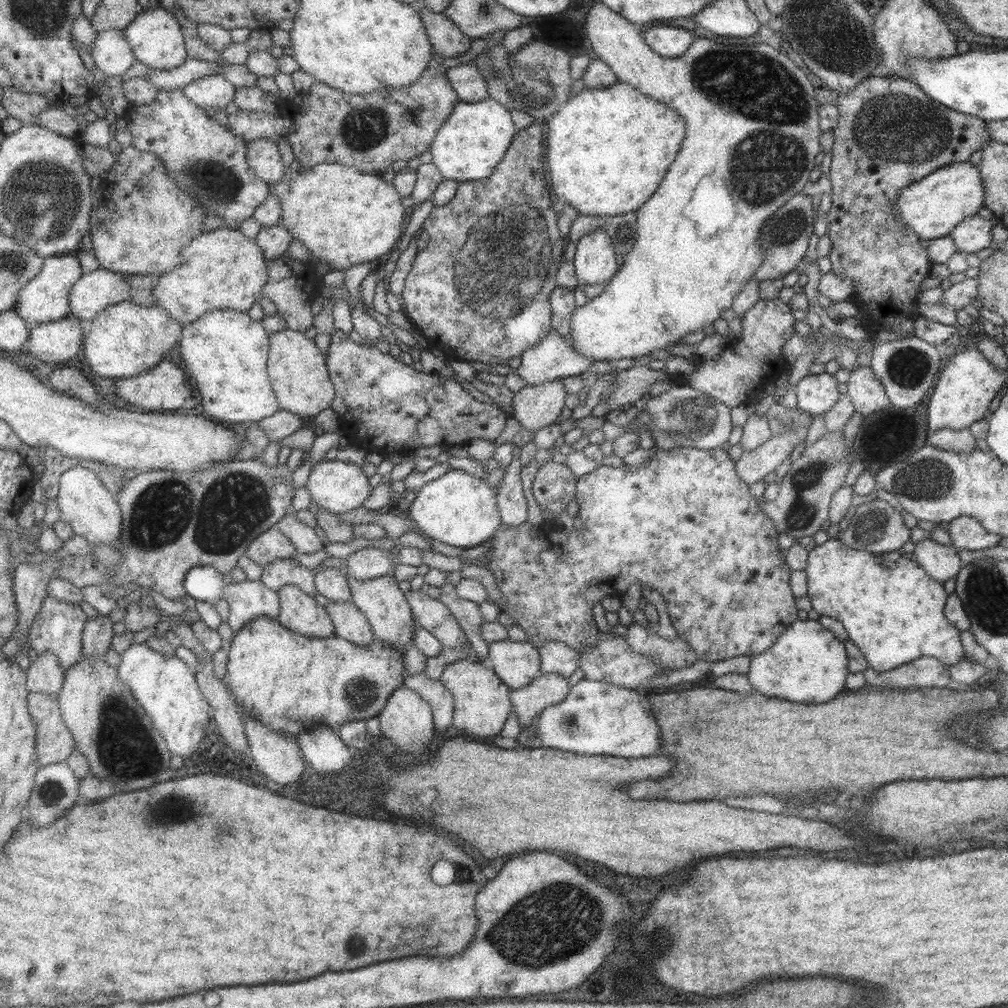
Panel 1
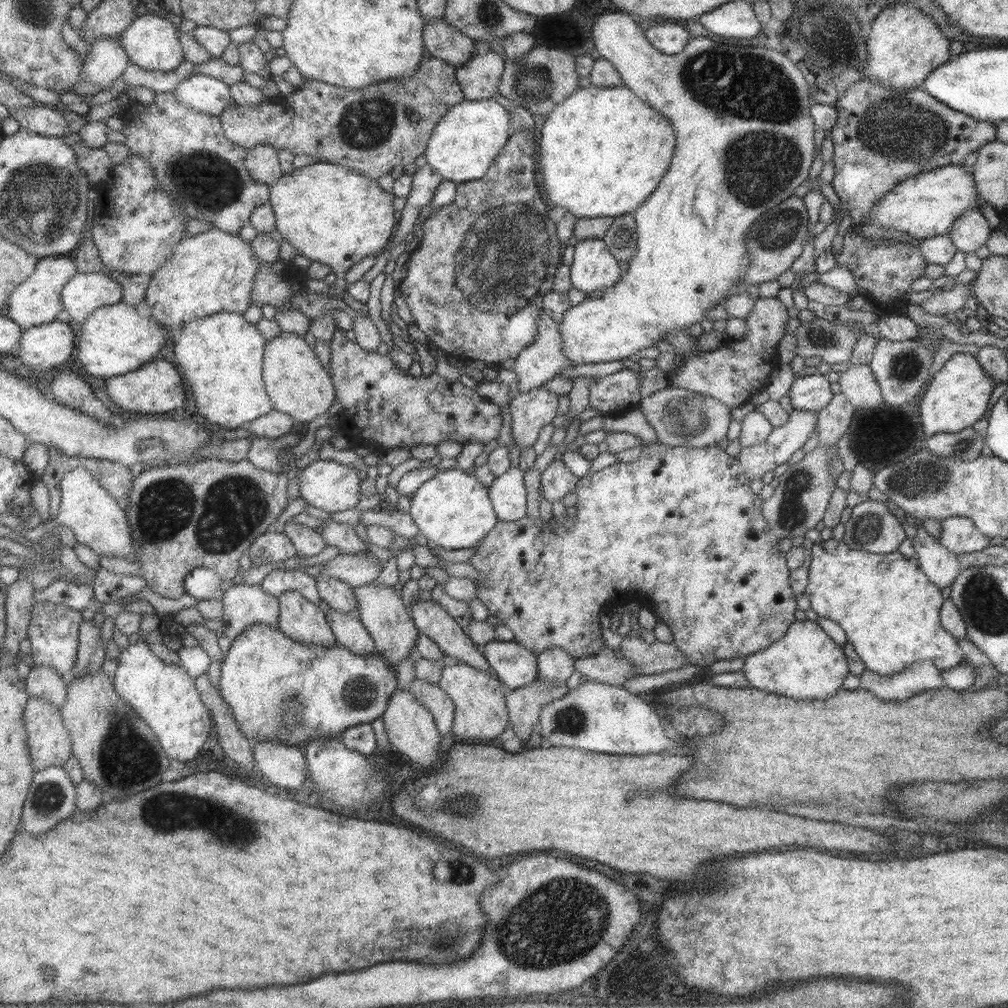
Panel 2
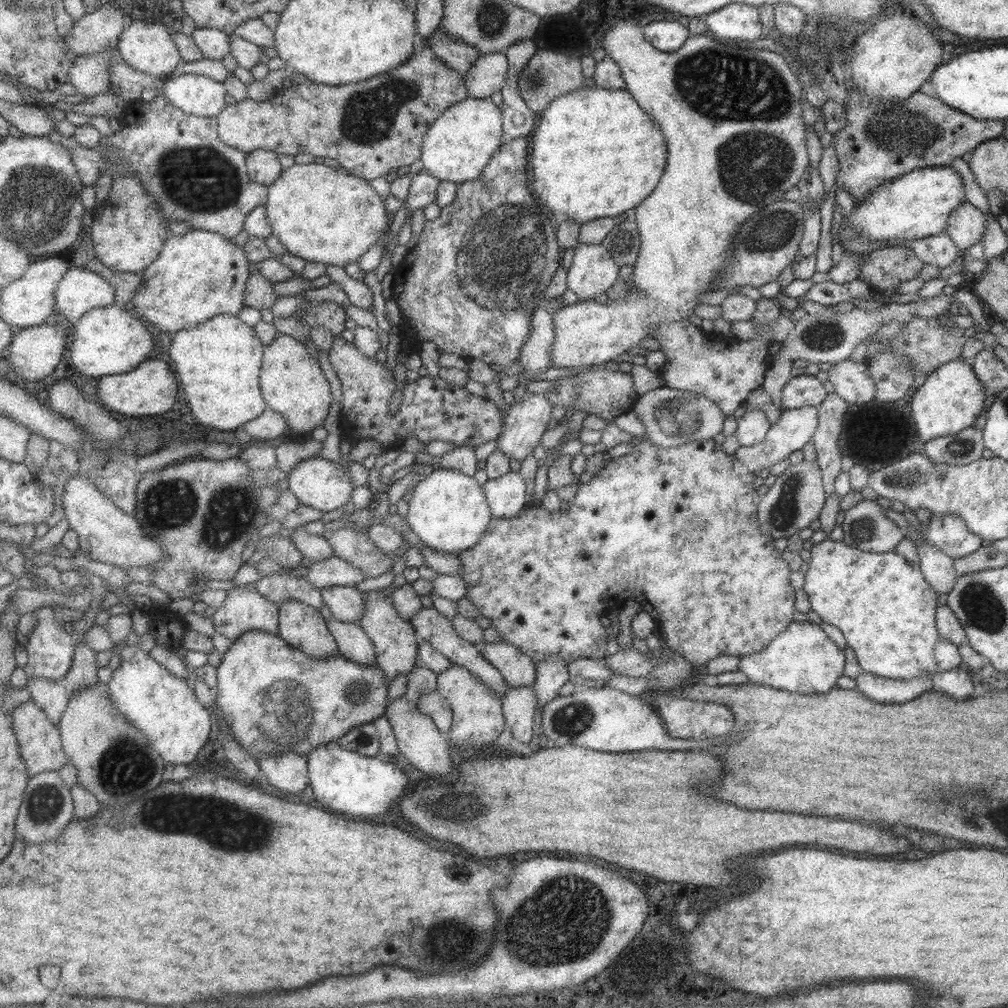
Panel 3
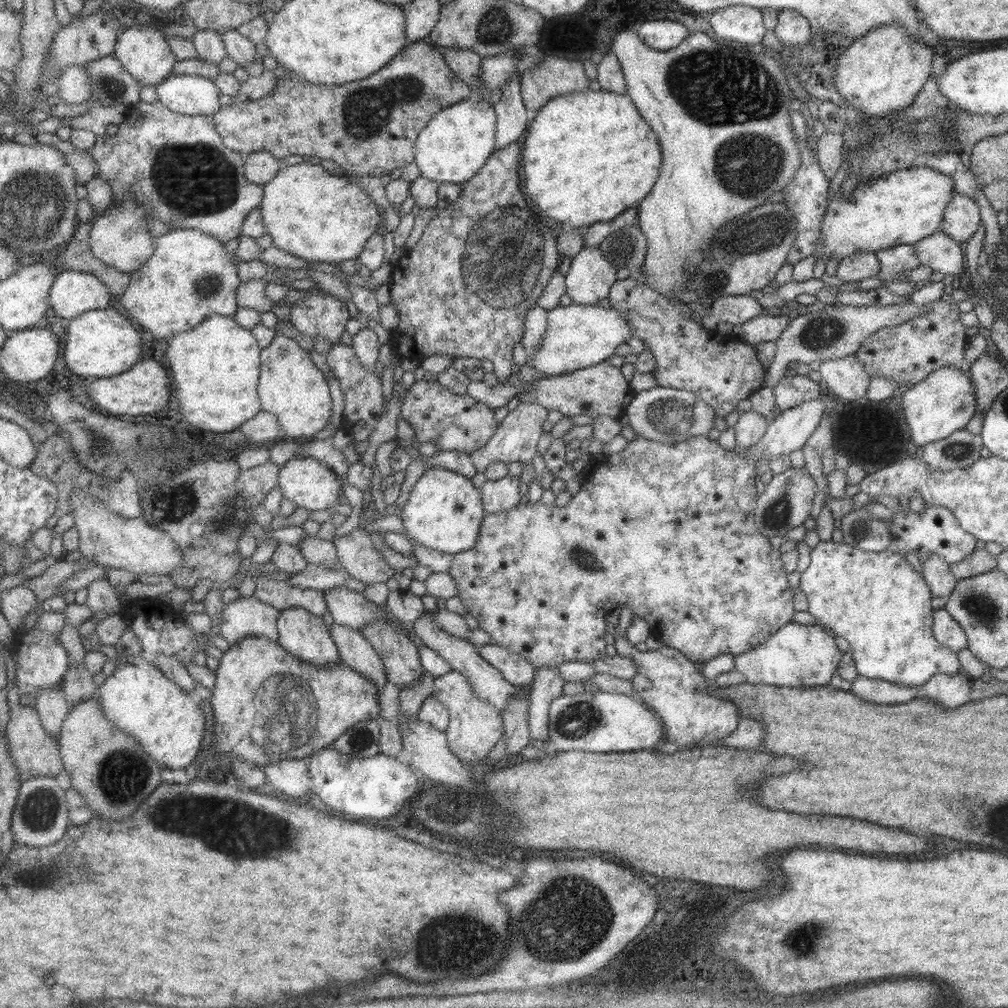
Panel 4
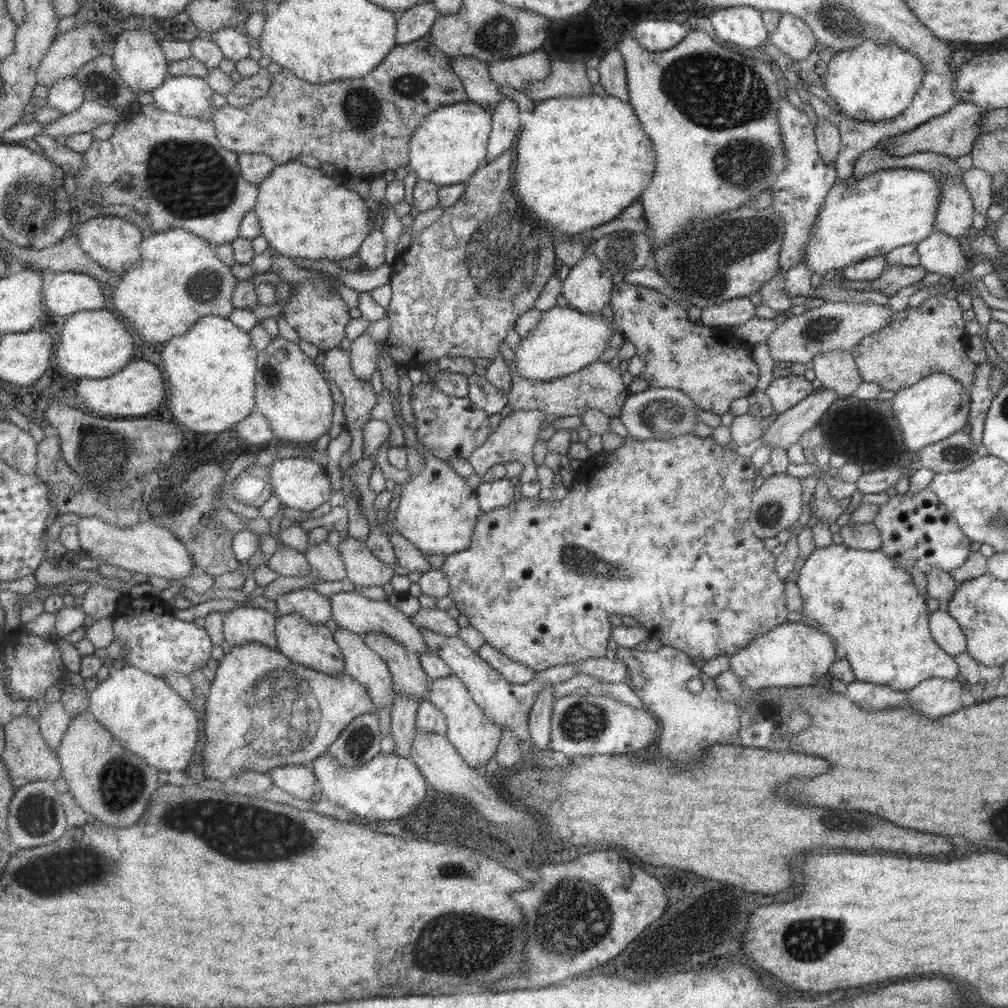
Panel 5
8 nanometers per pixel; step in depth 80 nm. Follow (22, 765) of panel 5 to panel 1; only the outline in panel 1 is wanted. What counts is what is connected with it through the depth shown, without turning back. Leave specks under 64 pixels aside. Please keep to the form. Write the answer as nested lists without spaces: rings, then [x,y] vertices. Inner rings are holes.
[[[30,691],[30,711],[37,725],[41,768],[67,761],[76,749],[76,740],[62,715],[60,697]]]

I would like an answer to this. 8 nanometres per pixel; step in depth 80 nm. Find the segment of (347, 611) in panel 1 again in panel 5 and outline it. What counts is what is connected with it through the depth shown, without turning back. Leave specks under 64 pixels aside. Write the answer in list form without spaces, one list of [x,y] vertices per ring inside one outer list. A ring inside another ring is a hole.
[[[338,627],[332,633],[344,659],[344,670],[357,681],[374,706],[373,714],[385,707],[391,708],[393,702],[392,678],[381,658],[365,644],[362,635]]]

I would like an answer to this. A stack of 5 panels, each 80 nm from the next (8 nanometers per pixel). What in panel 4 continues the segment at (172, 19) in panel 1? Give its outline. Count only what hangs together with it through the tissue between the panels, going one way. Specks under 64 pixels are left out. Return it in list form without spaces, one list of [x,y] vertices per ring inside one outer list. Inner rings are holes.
[[[133,25],[119,35],[114,54],[123,66],[145,85],[160,85],[169,78],[178,64],[178,56],[172,51],[167,35],[152,25]]]

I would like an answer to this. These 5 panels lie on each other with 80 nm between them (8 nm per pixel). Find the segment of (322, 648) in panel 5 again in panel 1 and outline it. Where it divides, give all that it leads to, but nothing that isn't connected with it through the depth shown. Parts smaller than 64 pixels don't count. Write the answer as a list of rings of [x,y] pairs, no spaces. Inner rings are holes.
[[[283,585],[277,590],[279,615],[277,621],[283,628],[306,637],[325,638],[334,634],[334,628],[325,612],[314,598],[303,594],[295,585]]]

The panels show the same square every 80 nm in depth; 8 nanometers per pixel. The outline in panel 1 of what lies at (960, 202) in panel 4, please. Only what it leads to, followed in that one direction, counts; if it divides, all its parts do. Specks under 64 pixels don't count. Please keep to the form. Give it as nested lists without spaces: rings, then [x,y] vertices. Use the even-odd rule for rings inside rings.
[[[975,214],[959,222],[948,235],[958,251],[970,254],[989,247],[991,229],[989,220]]]

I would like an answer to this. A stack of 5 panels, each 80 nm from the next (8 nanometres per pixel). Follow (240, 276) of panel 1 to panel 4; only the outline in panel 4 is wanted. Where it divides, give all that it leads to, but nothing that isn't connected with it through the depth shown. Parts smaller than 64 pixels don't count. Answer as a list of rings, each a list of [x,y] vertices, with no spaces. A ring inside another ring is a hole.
[[[173,228],[164,235],[158,238],[157,251],[155,255],[142,266],[142,268],[137,269],[132,273],[131,284],[128,285],[124,294],[121,294],[121,303],[127,310],[127,315],[131,314],[135,320],[142,326],[143,330],[149,332],[154,338],[169,338],[171,334],[177,334],[177,332],[187,332],[188,330],[193,330],[195,326],[202,324],[204,319],[211,313],[218,315],[223,315],[226,317],[232,317],[239,309],[239,302],[236,299],[236,293],[238,286],[242,284],[242,281],[237,276],[237,264],[238,260],[236,254],[230,255],[225,250],[225,246],[219,239],[216,239],[213,235],[203,232],[201,229],[185,229],[185,228]]]

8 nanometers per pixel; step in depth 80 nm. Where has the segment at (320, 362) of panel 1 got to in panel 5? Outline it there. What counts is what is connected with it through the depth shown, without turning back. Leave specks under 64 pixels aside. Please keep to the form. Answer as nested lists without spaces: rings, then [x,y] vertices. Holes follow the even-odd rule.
[[[281,336],[272,338],[269,344],[257,353],[253,380],[254,410],[261,412],[260,415],[269,421],[275,436],[274,441],[304,446],[327,433],[334,403],[329,384],[323,379],[321,370],[317,370],[313,360],[293,342]]]

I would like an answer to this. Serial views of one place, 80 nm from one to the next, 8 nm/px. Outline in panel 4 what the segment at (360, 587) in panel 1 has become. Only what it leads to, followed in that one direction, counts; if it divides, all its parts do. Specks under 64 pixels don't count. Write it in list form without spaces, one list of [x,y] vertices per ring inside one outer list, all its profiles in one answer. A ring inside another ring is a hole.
[[[375,620],[375,622],[365,624],[358,632],[367,639],[367,642],[371,643],[373,650],[383,664],[388,682],[396,684],[401,690],[403,687],[412,685],[422,675],[424,668],[421,667],[419,661],[417,646],[415,646],[406,632],[397,628],[395,622]]]

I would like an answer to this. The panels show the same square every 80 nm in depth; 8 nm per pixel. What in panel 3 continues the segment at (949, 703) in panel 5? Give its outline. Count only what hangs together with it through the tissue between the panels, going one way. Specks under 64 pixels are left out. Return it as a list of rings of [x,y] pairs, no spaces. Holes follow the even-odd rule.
[[[965,667],[954,669],[932,675],[932,690],[939,691],[954,699],[964,699],[973,692],[971,683],[972,673]]]

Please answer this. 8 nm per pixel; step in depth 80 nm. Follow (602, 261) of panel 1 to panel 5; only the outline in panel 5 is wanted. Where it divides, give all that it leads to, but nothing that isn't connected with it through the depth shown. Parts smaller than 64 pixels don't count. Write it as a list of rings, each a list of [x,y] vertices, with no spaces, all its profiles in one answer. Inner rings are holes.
[[[586,254],[571,266],[568,277],[562,280],[560,295],[572,309],[587,314],[600,313],[611,296],[614,285],[611,274],[593,254]]]

